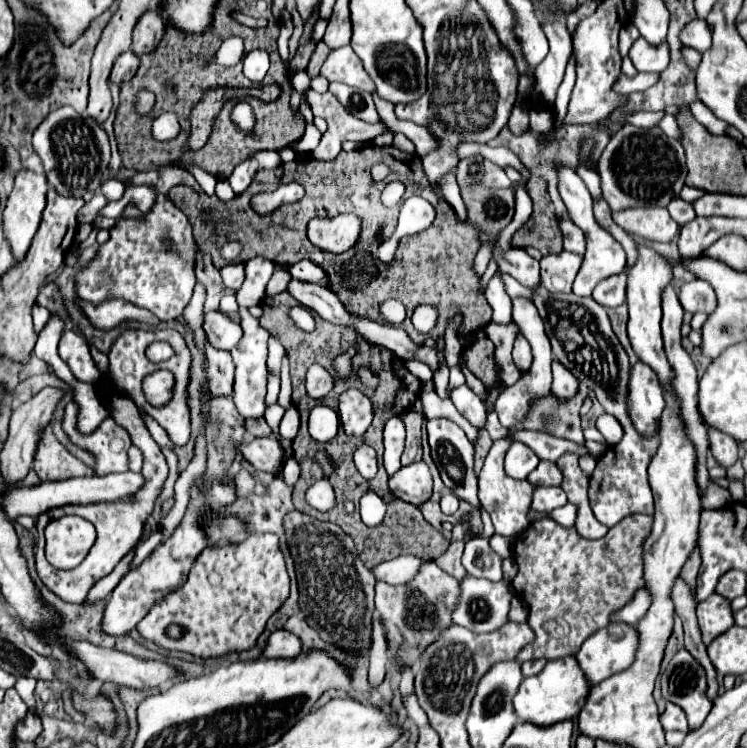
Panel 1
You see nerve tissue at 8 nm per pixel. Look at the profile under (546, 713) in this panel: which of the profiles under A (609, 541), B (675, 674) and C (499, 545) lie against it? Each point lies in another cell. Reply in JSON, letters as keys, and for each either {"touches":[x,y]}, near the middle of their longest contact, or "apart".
{"A":{"touches":[562,657]},"B":"apart","C":"apart"}

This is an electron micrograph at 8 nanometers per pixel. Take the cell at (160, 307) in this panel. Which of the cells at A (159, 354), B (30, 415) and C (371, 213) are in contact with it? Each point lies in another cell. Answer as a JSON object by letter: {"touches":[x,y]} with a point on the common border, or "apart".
{"A":"apart","B":"apart","C":{"touches":[178,207]}}

